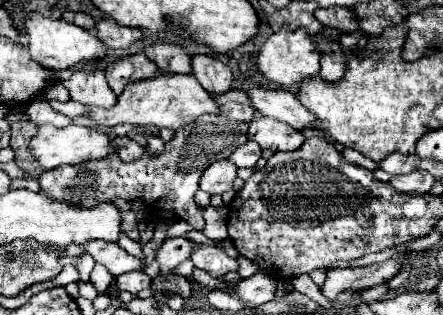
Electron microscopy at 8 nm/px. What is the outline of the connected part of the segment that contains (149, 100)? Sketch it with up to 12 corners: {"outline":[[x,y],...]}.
{"outline":[[192,74],[128,82],[98,130],[180,128],[218,104]]}

